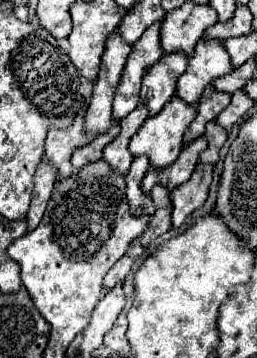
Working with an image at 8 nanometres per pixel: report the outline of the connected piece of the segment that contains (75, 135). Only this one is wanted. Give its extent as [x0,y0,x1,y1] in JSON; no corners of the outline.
[45,106,91,180]

